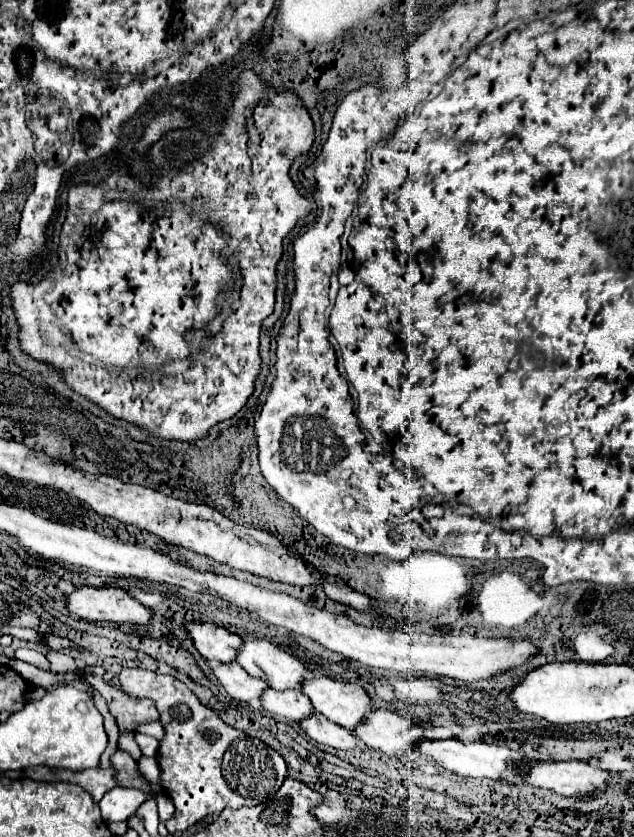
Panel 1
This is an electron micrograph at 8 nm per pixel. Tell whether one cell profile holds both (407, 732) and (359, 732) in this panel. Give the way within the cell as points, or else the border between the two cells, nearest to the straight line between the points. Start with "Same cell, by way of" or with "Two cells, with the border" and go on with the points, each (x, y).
Same cell, by way of (405, 735)

